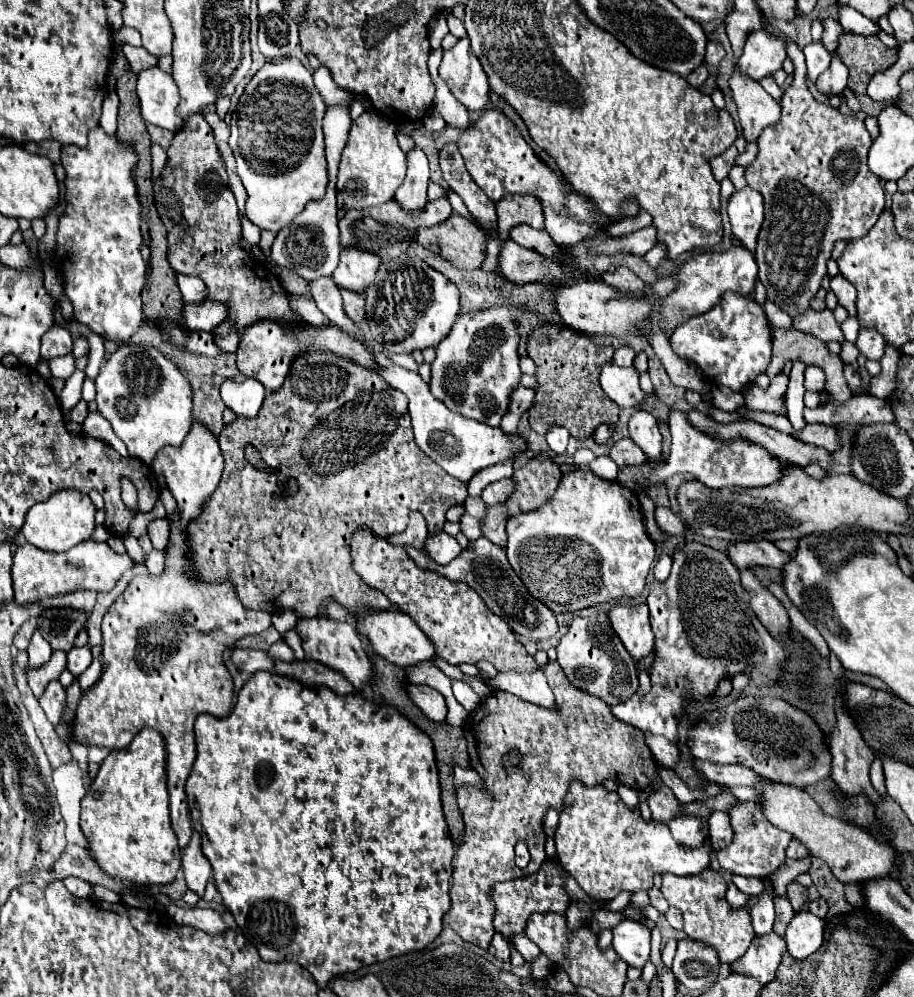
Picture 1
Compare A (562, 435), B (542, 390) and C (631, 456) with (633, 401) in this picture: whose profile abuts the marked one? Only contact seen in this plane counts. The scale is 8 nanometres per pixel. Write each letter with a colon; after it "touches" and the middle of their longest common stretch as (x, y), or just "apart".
A: apart
B: touches (602, 388)
C: apart

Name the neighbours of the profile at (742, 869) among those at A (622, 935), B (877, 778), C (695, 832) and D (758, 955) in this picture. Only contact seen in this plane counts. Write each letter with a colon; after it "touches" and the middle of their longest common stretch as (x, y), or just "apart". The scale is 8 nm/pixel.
A: apart
B: apart
C: apart
D: apart

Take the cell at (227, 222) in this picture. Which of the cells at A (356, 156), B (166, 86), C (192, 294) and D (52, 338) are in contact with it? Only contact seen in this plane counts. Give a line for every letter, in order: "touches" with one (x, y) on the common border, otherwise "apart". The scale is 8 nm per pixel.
A: apart
B: touches (181, 127)
C: touches (200, 279)
D: apart

